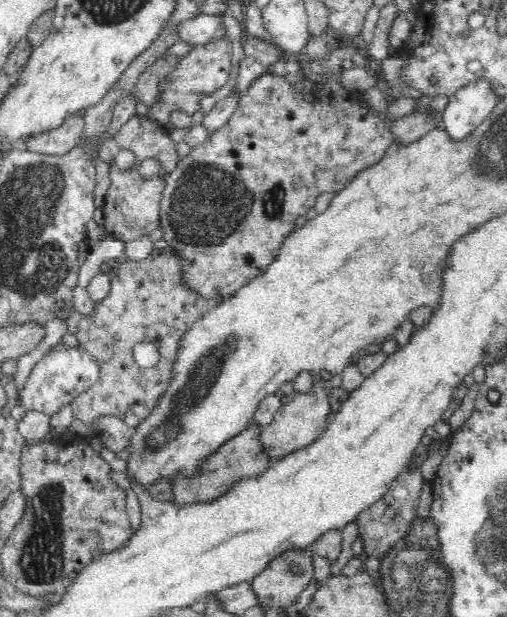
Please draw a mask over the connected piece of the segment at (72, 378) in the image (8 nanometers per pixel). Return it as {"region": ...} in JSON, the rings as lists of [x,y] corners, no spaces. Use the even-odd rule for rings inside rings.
{"region":[[[58,345],[39,360],[24,381],[18,402],[25,410],[42,410],[53,417],[60,407],[69,405],[73,399],[91,387],[100,371],[97,362],[80,347]]]}

